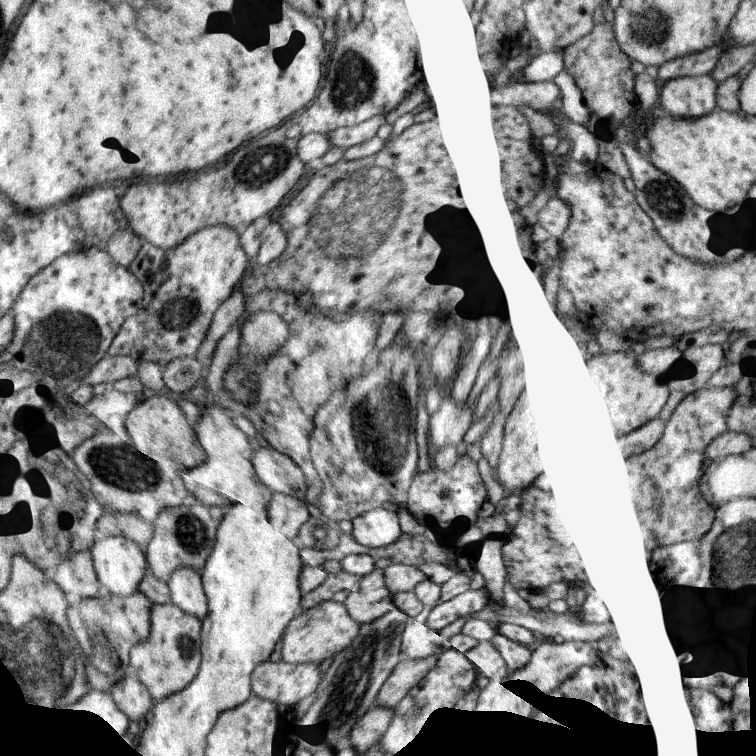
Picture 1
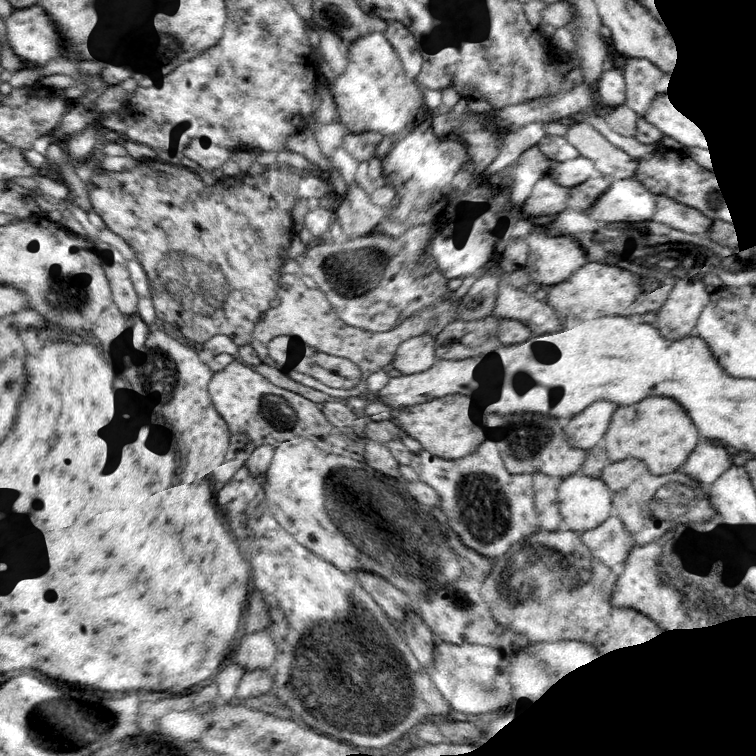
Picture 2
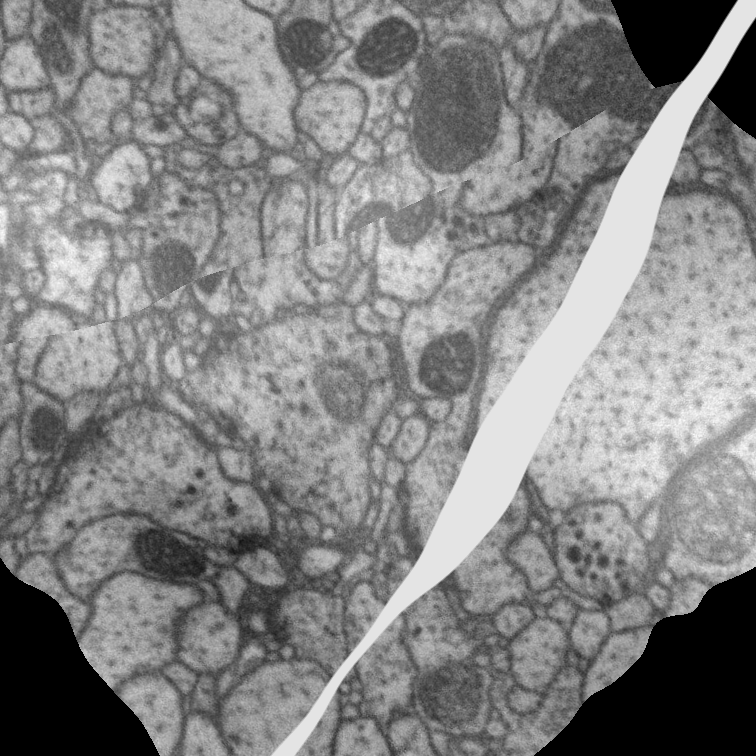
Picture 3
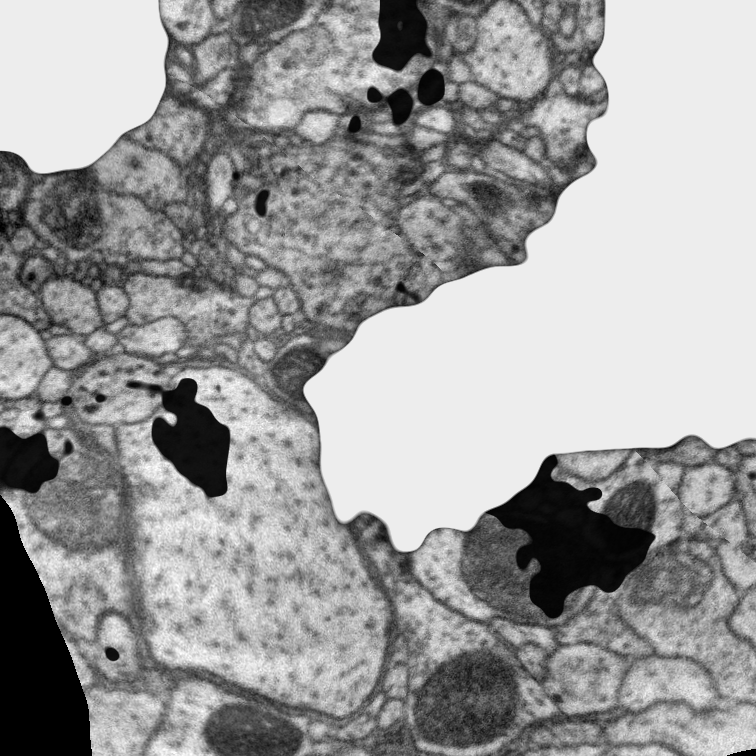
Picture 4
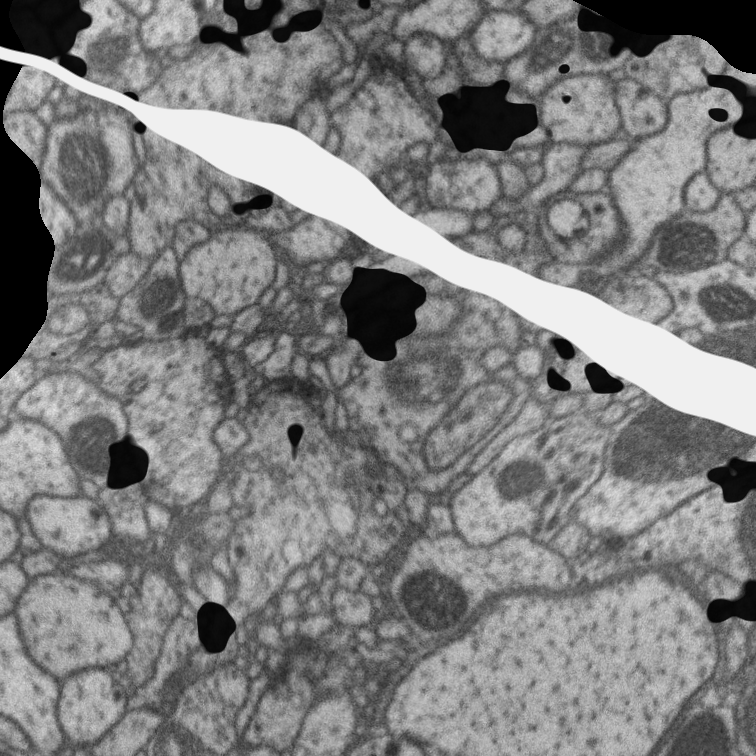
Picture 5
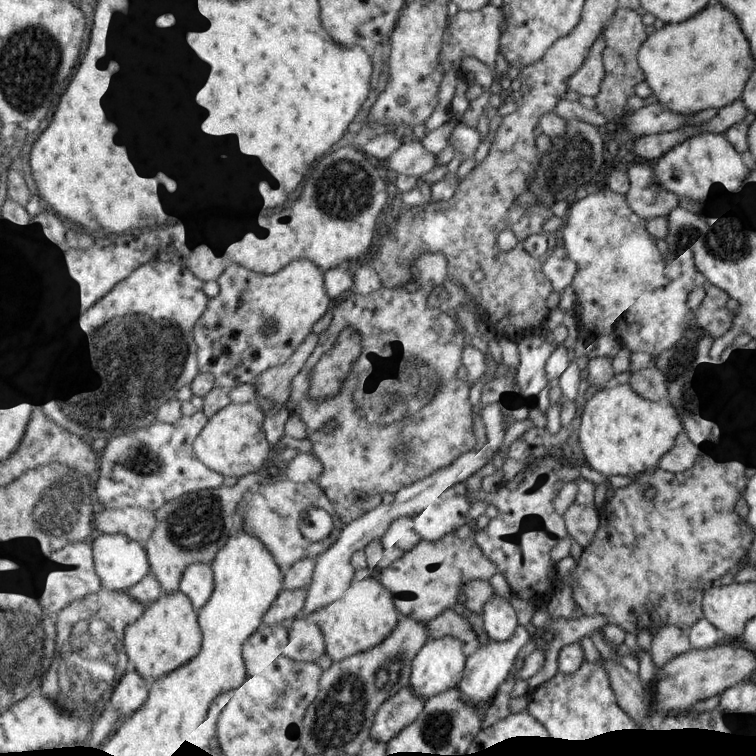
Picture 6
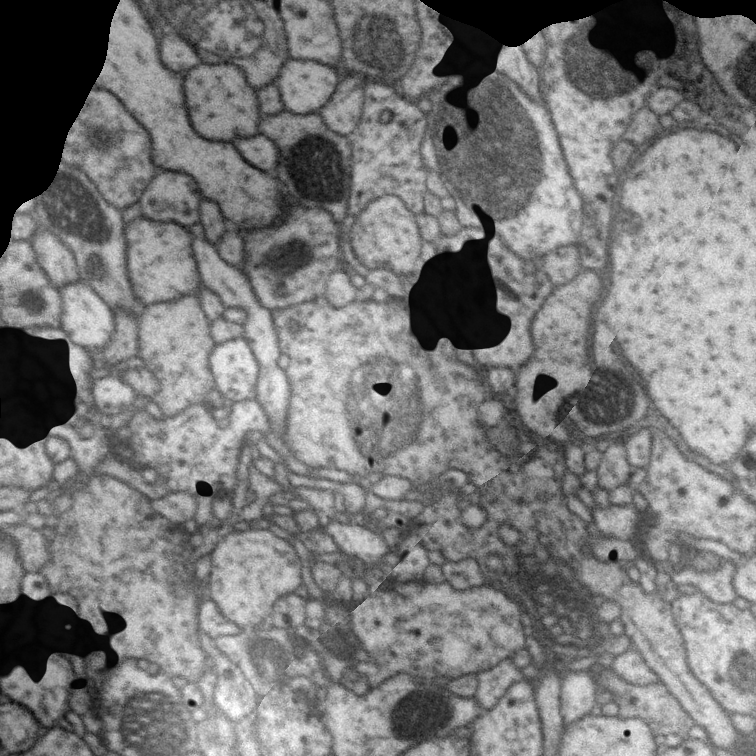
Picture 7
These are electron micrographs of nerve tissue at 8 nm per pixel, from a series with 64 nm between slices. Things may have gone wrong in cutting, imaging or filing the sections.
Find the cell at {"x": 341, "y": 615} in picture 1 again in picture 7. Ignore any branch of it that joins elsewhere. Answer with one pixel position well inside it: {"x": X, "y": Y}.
{"x": 160, "y": 268}

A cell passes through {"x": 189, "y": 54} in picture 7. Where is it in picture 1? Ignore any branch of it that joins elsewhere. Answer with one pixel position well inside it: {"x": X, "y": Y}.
{"x": 134, "y": 697}

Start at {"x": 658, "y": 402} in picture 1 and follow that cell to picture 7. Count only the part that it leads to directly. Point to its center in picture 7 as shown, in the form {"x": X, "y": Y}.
{"x": 249, "y": 570}

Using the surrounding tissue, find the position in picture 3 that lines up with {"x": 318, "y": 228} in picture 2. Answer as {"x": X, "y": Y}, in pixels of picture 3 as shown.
{"x": 191, "y": 322}

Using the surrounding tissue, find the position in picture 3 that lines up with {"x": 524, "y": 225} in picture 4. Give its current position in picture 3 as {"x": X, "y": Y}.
{"x": 179, "y": 230}

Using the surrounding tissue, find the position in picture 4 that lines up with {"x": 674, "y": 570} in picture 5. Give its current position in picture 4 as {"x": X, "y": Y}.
{"x": 398, "y": 631}

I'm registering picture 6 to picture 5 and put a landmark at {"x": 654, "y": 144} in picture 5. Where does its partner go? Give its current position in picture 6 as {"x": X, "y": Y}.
{"x": 254, "y": 623}

